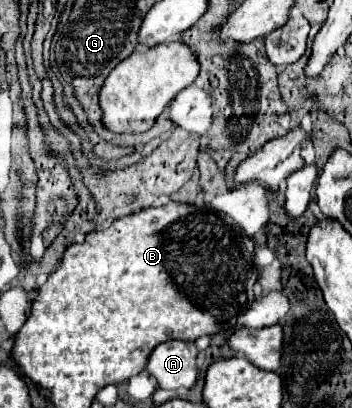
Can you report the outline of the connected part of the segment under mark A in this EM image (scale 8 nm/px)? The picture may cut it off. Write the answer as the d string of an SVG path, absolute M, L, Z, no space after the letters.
M167 340L153 350L147 362L147 372L157 378L159 388L163 390L191 388L199 376L195 364L197 354L199 350L193 342Z

